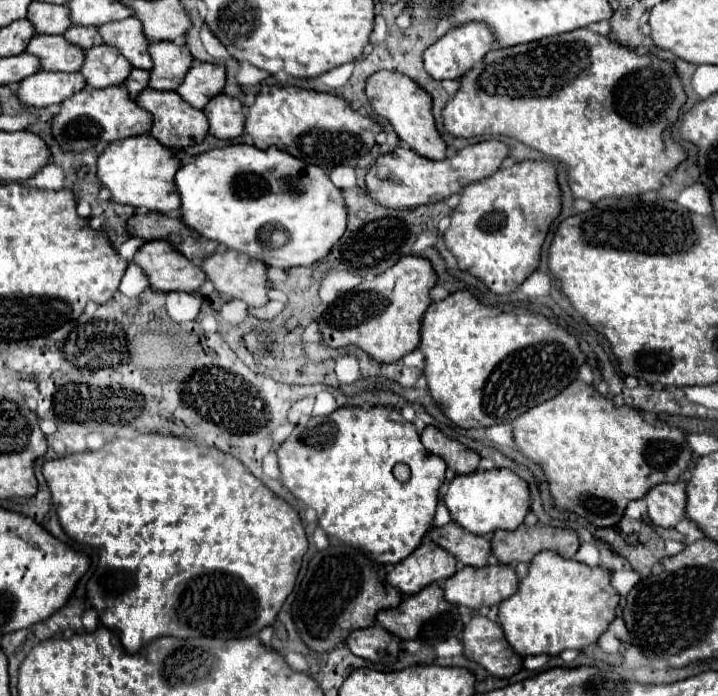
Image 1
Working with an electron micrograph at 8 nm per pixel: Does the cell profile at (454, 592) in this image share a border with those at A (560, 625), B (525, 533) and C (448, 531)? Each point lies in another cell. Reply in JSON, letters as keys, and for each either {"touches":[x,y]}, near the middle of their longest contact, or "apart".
{"A":{"touches":[512,594]},"B":{"touches":[505,563]},"C":{"touches":[475,566]}}

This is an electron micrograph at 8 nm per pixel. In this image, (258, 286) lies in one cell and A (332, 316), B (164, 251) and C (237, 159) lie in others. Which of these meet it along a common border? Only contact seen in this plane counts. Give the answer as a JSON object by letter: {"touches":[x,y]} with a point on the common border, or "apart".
{"A":"apart","B":{"touches":[203,271]},"C":{"touches":[246,255]}}

